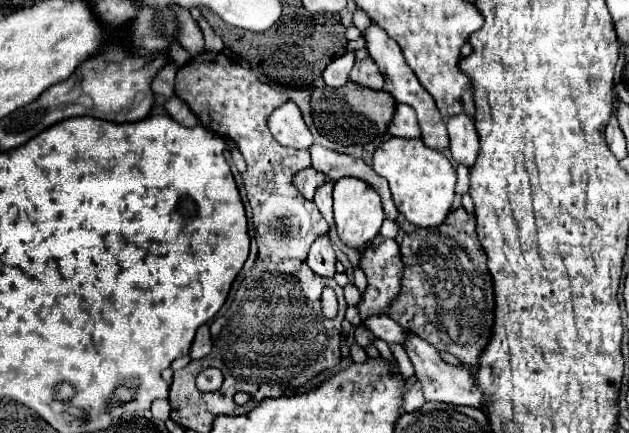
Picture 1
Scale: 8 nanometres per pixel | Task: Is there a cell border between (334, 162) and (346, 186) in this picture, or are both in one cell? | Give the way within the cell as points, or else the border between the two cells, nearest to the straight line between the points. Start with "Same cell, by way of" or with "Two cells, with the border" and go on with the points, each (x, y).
Two cells, with the border (334, 182), (341, 179), (341, 177), (357, 177), (357, 179), (362, 179), (363, 181), (366, 181), (381, 196), (382, 206), (386, 218)

